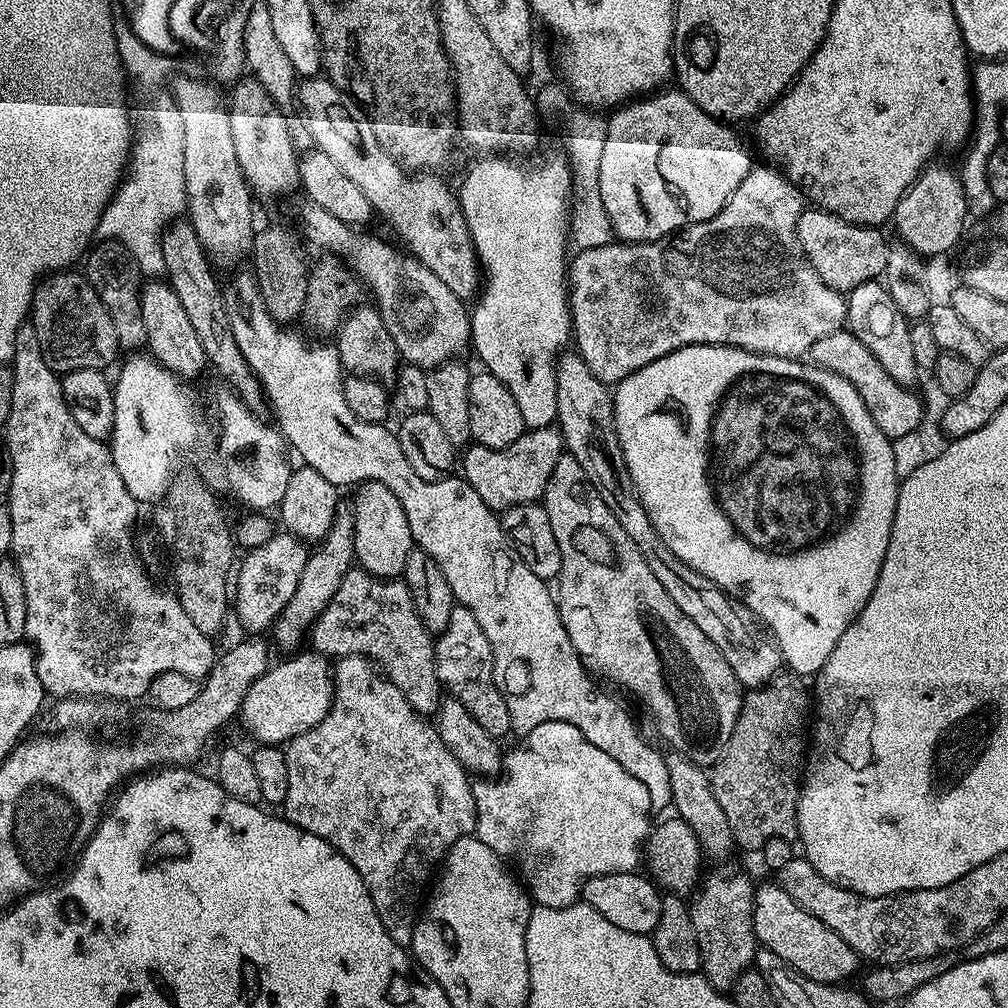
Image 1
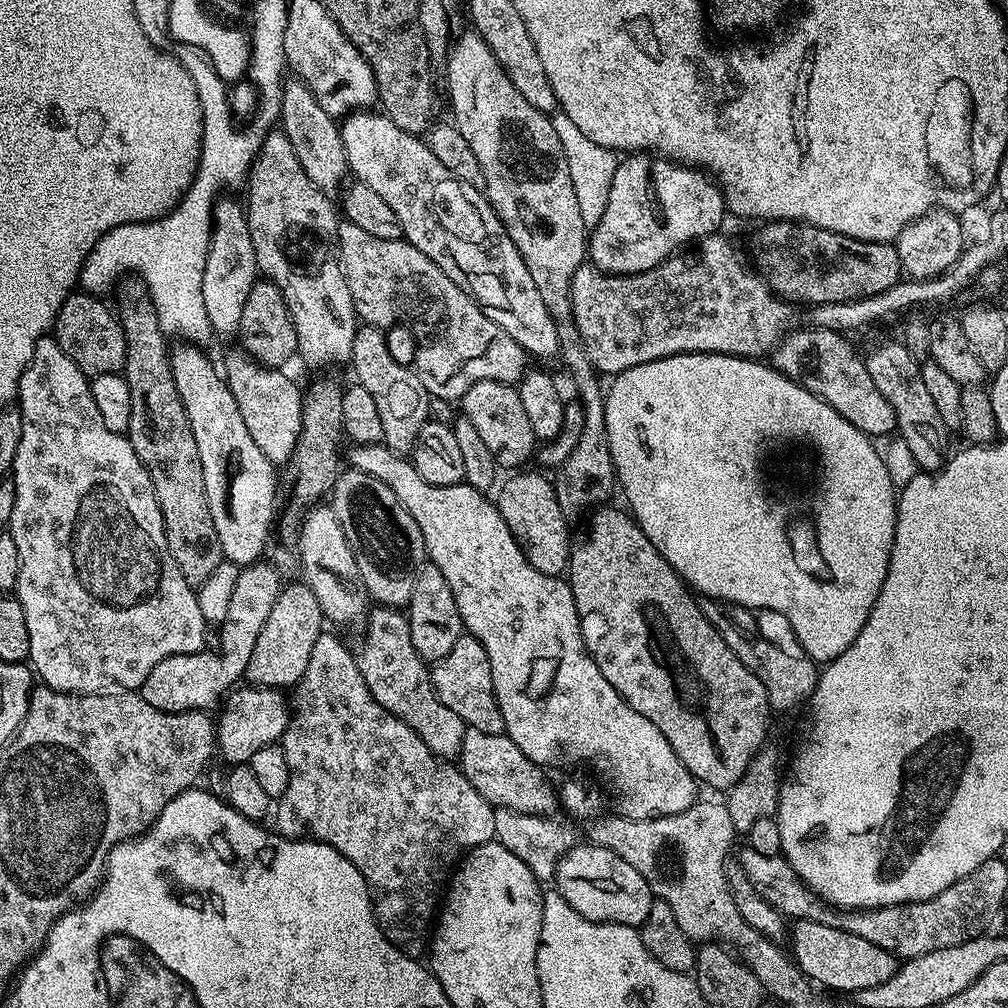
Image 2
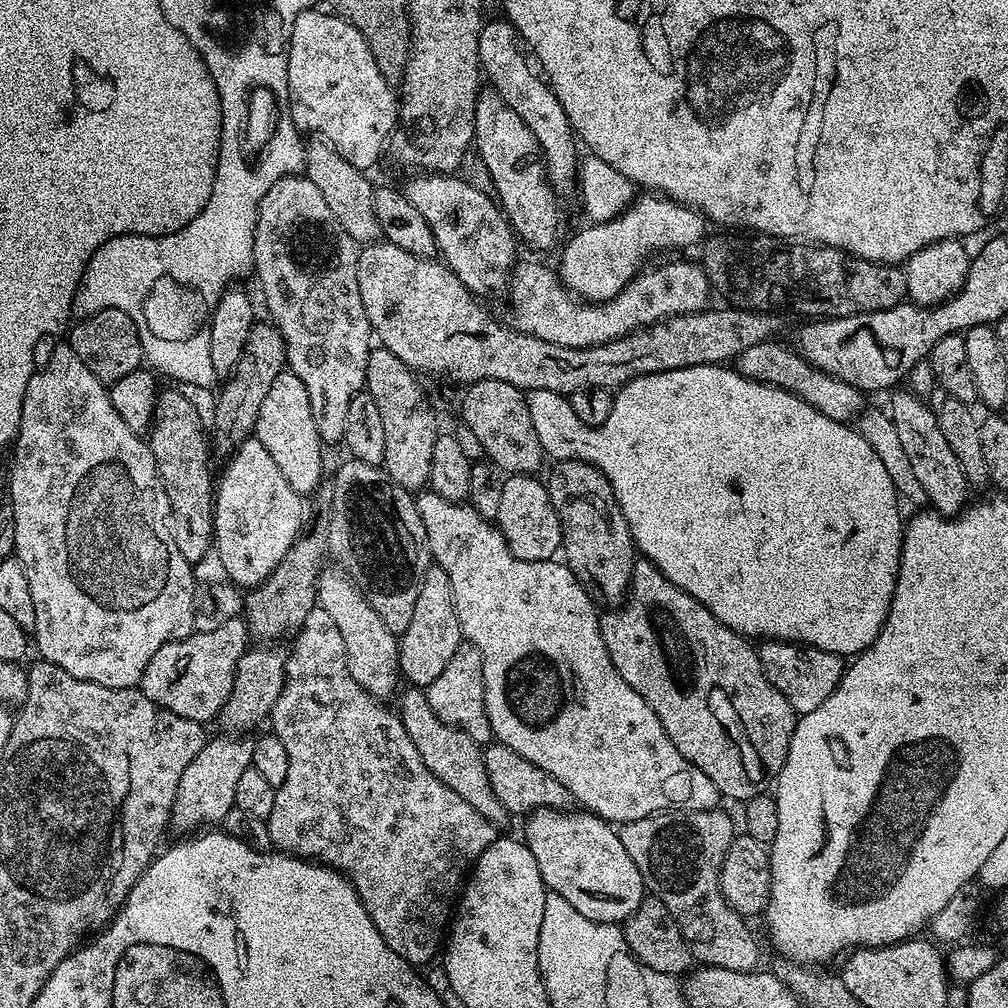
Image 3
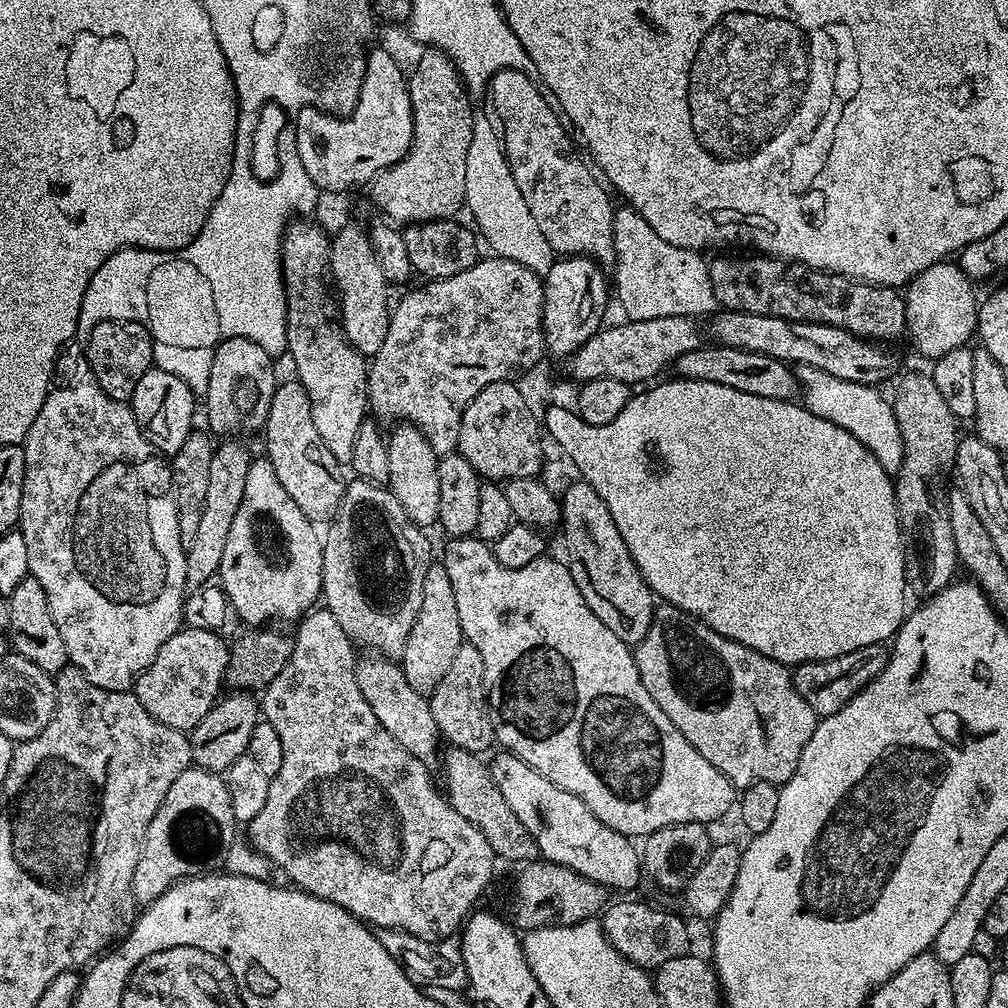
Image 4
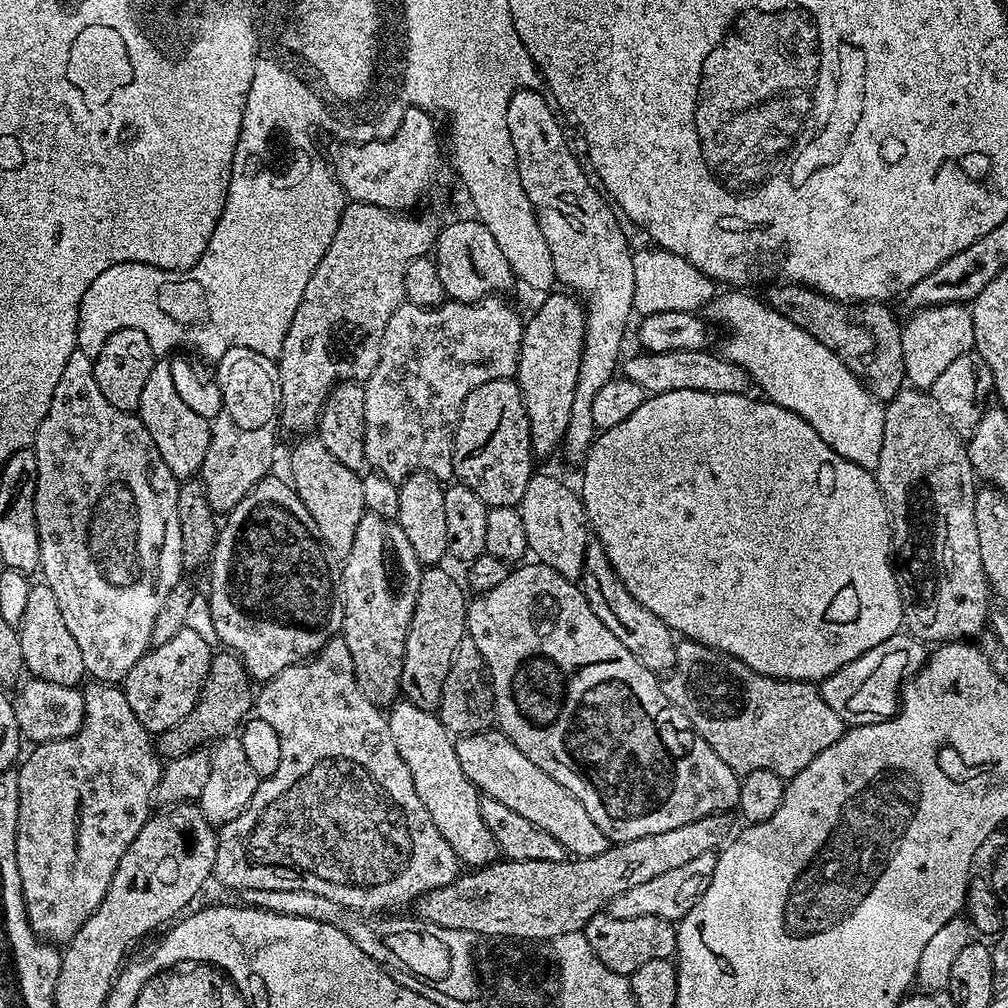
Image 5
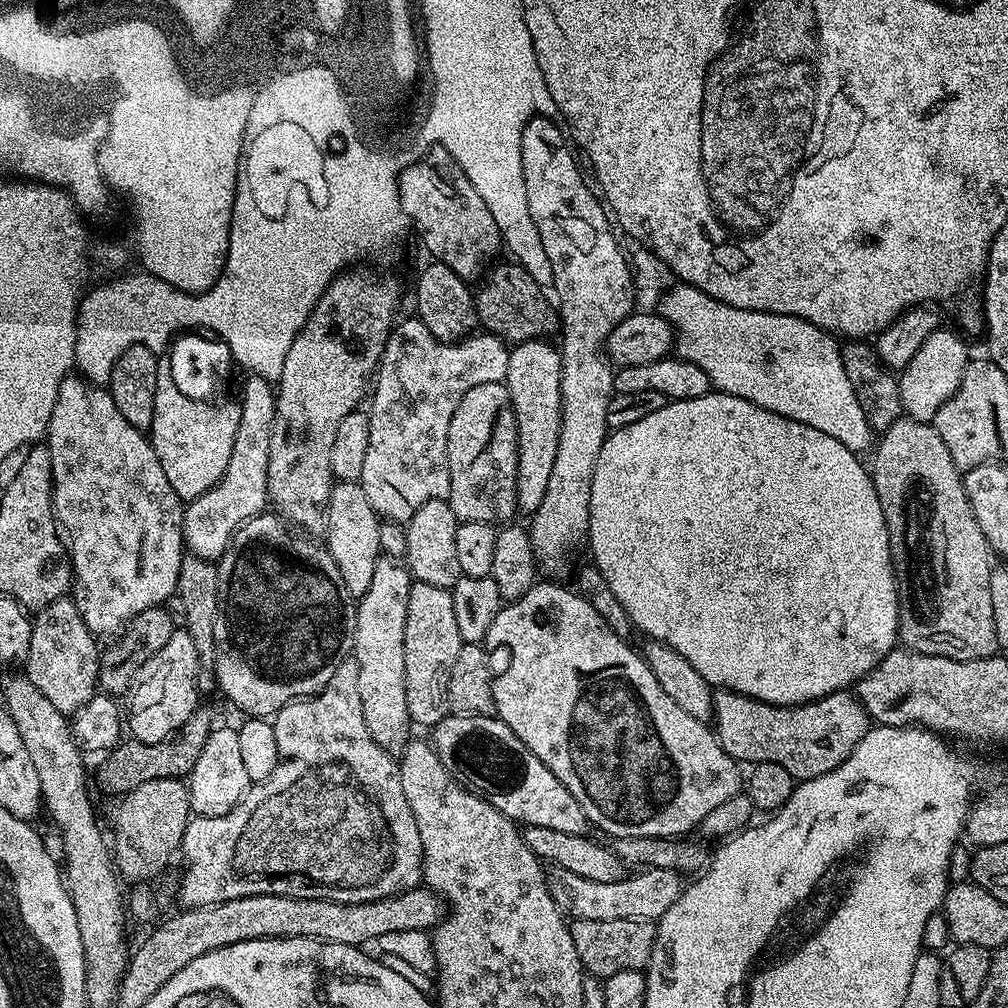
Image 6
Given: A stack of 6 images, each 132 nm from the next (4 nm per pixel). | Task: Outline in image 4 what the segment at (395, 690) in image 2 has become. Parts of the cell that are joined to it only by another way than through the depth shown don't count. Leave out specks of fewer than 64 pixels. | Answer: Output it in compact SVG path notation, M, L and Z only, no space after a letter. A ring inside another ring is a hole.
M451 746L443 749L442 760L443 756L444 786L442 784L442 788L448 803L454 806L454 810L458 810L458 814L462 814L462 818L466 818L466 822L470 822L470 826L478 826L478 830L482 830L482 838L490 842L493 853L504 860L531 862L537 859L540 851L530 830L526 830L526 826L518 822L514 810L506 806L506 798L502 798L498 786L494 786L494 778L490 774L488 764L480 761L483 759L475 752Z

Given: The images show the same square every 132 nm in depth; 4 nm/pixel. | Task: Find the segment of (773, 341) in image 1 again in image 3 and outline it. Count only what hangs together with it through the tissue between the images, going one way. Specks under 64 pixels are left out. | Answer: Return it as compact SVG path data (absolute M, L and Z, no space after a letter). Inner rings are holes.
M521 259L513 267L507 299L512 299L511 327L517 332L525 332L528 336L537 336L546 342L554 342L554 346L570 346L571 348L589 348L605 344L611 340L622 338L631 332L637 332L646 324L657 324L668 316L681 316L687 312L703 312L709 307L710 285L704 269L699 263L687 264L684 260L676 260L673 264L664 264L661 268L649 267L641 271L614 298L599 302L585 302L579 296L569 292L563 280L555 271L552 272L544 264L536 260Z

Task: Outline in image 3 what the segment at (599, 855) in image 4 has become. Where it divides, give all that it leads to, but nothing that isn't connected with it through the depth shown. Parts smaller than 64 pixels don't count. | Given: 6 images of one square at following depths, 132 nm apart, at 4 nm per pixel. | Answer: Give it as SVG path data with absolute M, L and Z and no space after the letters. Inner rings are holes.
M538 808L527 817L528 829L522 833L530 854L534 854L534 862L538 862L538 870L542 874L542 882L549 892L556 892L582 918L602 922L603 924L620 924L627 920L646 895L644 879L638 874L638 866L634 866L634 858L626 854L626 846L622 846L619 831L609 821L601 820L587 810L561 810L558 808Z

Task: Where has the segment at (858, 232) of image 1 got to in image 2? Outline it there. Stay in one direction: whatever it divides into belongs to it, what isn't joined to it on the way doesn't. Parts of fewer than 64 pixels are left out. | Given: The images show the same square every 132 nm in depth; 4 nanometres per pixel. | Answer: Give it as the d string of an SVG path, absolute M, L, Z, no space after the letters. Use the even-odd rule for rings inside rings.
M794 220L765 223L756 236L759 275L782 300L805 300L808 306L850 303L890 289L902 279L895 243L859 240Z

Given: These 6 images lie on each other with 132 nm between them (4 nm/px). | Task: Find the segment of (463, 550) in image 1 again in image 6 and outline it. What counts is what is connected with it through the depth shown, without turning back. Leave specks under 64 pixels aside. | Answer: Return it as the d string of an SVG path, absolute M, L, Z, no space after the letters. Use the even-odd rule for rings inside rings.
M537 582L530 590L526 590L526 594L522 594L516 600L507 601L501 607L498 618L494 618L494 622L490 625L488 640L491 643L505 644L509 654L512 655L504 668L504 673L501 676L499 673L492 681L496 703L495 715L506 726L510 726L514 734L518 734L520 741L547 766L550 774L554 774L554 778L558 778L558 782L562 782L562 786L566 786L566 790L574 794L578 806L582 806L582 810L588 816L589 825L596 827L597 824L602 831L609 832L612 838L626 836L680 838L683 837L680 836L683 832L688 832L699 824L701 827L707 821L708 815L718 810L722 802L726 802L726 798L741 791L741 765L730 754L726 754L726 750L716 738L715 731L705 721L690 718L690 714L686 714L686 710L682 710L682 706L678 706L678 702L674 702L674 698L670 698L666 690L658 686L658 678L654 678L654 674L648 669L643 655L637 649L635 652L629 641L620 640L618 635L614 634L614 630L610 630L602 614L598 614L598 611L591 606L590 600L572 588L571 590L563 588L560 582L548 583L552 584Z

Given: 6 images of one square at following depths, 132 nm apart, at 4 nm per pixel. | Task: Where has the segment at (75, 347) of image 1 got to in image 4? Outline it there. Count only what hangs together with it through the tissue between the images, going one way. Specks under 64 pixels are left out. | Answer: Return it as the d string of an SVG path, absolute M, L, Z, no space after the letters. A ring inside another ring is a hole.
M104 320L94 326L92 333L87 336L83 350L98 386L102 386L110 398L125 402L131 401L138 378L142 378L142 374L146 374L154 364L152 336L142 324Z

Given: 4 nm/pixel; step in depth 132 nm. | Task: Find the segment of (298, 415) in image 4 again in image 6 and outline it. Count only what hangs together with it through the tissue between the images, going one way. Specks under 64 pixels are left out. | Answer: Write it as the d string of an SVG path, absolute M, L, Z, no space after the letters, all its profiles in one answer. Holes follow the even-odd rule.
M341 480L333 483L326 505L326 529L328 528L326 547L334 558L338 574L342 574L346 590L353 598L366 594L370 578L374 576L374 566L382 554L378 542L381 523L381 517L377 516L374 506L370 506L366 490L362 490L359 482Z

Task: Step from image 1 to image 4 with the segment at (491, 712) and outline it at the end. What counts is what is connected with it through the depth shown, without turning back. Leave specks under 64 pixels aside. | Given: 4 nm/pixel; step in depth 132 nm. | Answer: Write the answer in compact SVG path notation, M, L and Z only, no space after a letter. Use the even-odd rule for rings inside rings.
M467 642L458 646L442 682L438 682L438 686L430 694L430 703L441 737L451 747L477 754L484 754L488 747L493 747L494 733L484 687L482 654L475 646Z

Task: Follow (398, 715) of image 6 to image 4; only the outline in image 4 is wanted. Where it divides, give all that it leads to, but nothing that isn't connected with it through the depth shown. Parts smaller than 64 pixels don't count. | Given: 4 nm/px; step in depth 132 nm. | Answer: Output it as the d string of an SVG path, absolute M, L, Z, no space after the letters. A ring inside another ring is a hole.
M359 478L345 483L340 511L332 517L327 528L328 533L325 531L322 536L323 607L338 618L353 645L375 650L385 658L403 657L406 638L410 638L410 626L414 626L414 618L418 618L418 610L422 610L422 582L426 579L426 570L434 563L429 533L406 518L406 510L402 510L402 502L394 498L391 488Z

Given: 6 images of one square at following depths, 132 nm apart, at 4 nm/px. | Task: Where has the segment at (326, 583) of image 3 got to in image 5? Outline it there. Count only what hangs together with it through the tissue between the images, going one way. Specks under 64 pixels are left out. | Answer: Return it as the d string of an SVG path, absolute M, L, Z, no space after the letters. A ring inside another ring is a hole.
M405 699L393 703L386 715L390 738L394 738L394 746L398 746L398 754L402 754L402 762L406 762L410 778L414 778L414 790L418 790L422 806L426 806L442 838L450 842L461 865L475 870L493 863L498 856L494 834L490 834L486 822L482 822L481 793L477 792L470 778L462 774L453 733L444 727L436 712L422 710Z

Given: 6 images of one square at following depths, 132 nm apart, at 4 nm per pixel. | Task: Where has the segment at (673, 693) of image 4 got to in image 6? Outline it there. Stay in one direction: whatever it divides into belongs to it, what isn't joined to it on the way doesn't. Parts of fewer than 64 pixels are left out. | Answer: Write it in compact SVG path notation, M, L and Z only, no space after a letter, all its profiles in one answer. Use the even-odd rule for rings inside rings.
M720 690L712 697L712 715L716 738L726 754L748 766L778 762L778 766L786 766L798 782L818 778L842 766L854 746L866 738L870 727L868 711L848 690L831 692L821 700L790 708L767 704L740 692Z

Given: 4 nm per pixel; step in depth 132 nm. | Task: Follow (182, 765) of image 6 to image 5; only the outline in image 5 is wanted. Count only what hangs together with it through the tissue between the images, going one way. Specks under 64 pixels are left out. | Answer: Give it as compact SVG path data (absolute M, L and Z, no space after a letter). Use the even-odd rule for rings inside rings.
M217 651L213 655L208 677L198 694L198 702L194 702L194 710L190 710L182 722L155 737L156 751L165 761L170 761L203 749L223 736L233 735L249 719L253 708L254 684L242 662L233 652Z

